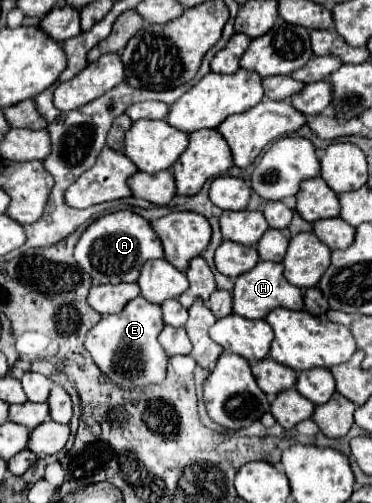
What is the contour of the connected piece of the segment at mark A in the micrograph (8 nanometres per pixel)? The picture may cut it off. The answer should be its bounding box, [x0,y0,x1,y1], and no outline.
[74,210,164,284]

